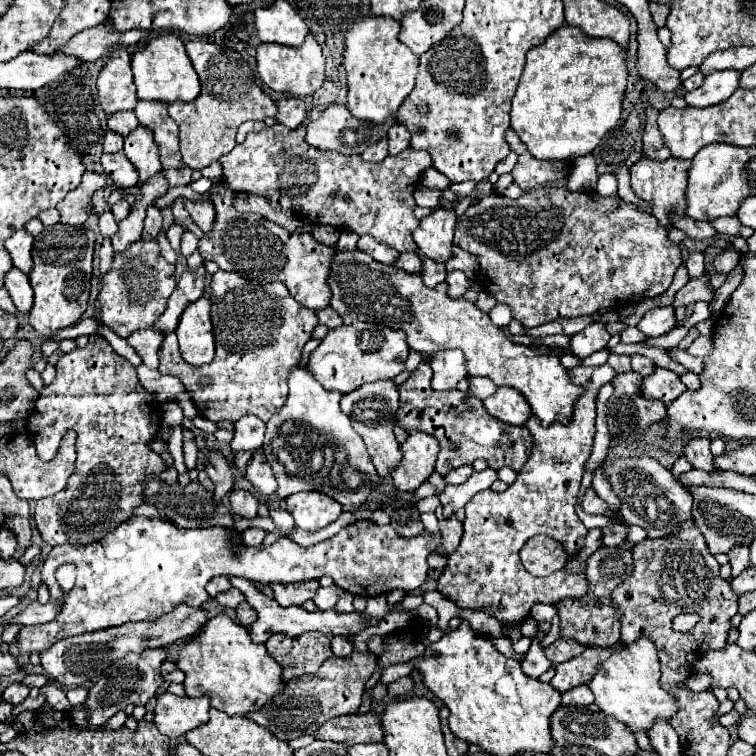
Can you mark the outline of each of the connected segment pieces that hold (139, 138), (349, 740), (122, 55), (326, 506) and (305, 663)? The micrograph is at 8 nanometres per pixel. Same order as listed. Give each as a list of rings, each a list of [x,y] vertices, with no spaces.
[[[138,125],[136,131],[132,131],[124,139],[124,153],[134,163],[136,171],[140,175],[138,185],[132,189],[132,193],[138,193],[140,183],[144,183],[148,177],[156,175],[158,171],[162,171],[162,167],[160,167],[160,151],[158,151],[156,141],[152,139],[152,133],[148,131],[148,127]]]
[[[370,711],[366,715],[346,715],[346,717],[330,719],[314,733],[314,737],[352,747],[356,743],[382,741],[384,729],[380,725],[380,717]]]
[[[124,47],[110,51],[98,79],[98,97],[106,115],[116,111],[132,111],[136,105],[136,85],[130,71],[130,53]]]
[[[304,491],[290,495],[286,499],[286,505],[288,513],[294,517],[296,527],[312,533],[334,523],[342,513],[340,503],[328,499],[328,495],[320,495],[318,491]]]
[[[310,631],[300,637],[272,635],[272,639],[266,643],[266,649],[284,669],[284,679],[290,681],[292,677],[316,673],[320,669],[320,665],[332,655],[330,639],[332,635],[318,631]]]

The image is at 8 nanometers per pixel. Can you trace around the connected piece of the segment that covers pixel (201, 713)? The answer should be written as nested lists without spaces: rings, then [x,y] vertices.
[[[158,693],[154,707],[154,725],[168,739],[178,739],[184,733],[208,721],[210,699],[206,697],[176,697],[172,693]]]

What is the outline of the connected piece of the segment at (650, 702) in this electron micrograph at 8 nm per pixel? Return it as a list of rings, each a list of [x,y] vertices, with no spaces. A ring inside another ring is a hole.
[[[642,635],[642,639],[636,639],[634,643],[626,645],[620,643],[618,649],[612,651],[612,655],[600,663],[596,669],[596,675],[588,683],[596,697],[596,705],[606,713],[616,717],[618,721],[626,723],[634,733],[636,731],[648,731],[650,725],[656,719],[670,719],[678,707],[676,699],[670,697],[662,687],[660,687],[660,661],[658,661],[658,651],[654,643]]]

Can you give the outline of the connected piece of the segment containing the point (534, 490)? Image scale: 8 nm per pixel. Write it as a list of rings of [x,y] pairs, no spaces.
[[[608,363],[600,367],[578,365],[572,367],[568,375],[572,375],[576,385],[584,387],[584,393],[576,401],[572,421],[568,425],[552,423],[544,429],[536,415],[528,419],[524,427],[530,429],[534,437],[530,459],[518,473],[516,483],[508,487],[508,491],[494,493],[486,489],[476,493],[466,503],[462,541],[458,549],[448,555],[448,567],[438,579],[440,593],[450,595],[454,601],[462,601],[462,607],[484,609],[504,625],[526,621],[532,603],[536,601],[556,605],[562,599],[580,599],[588,591],[584,573],[570,573],[564,567],[552,575],[534,577],[524,569],[518,557],[522,545],[540,533],[554,537],[572,557],[578,549],[584,547],[584,537],[588,533],[576,515],[576,497],[584,473],[584,463],[592,453],[596,433],[596,395],[602,385],[612,381],[616,371]]]

